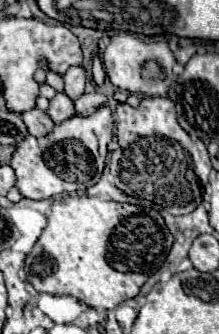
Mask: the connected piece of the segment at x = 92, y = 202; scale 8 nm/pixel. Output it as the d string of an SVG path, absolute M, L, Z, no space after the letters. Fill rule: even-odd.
M97 196L55 200L49 222L25 260L27 280L37 292L69 294L91 308L115 308L135 298L145 280L157 272L171 246L173 234L157 210L121 204Z

